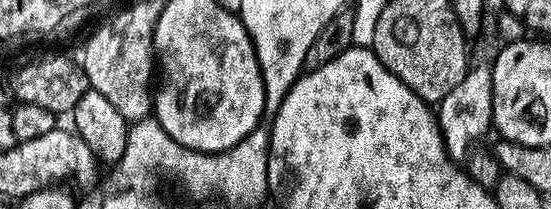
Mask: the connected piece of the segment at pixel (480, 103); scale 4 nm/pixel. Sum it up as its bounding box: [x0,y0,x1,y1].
[438,40,497,158]

